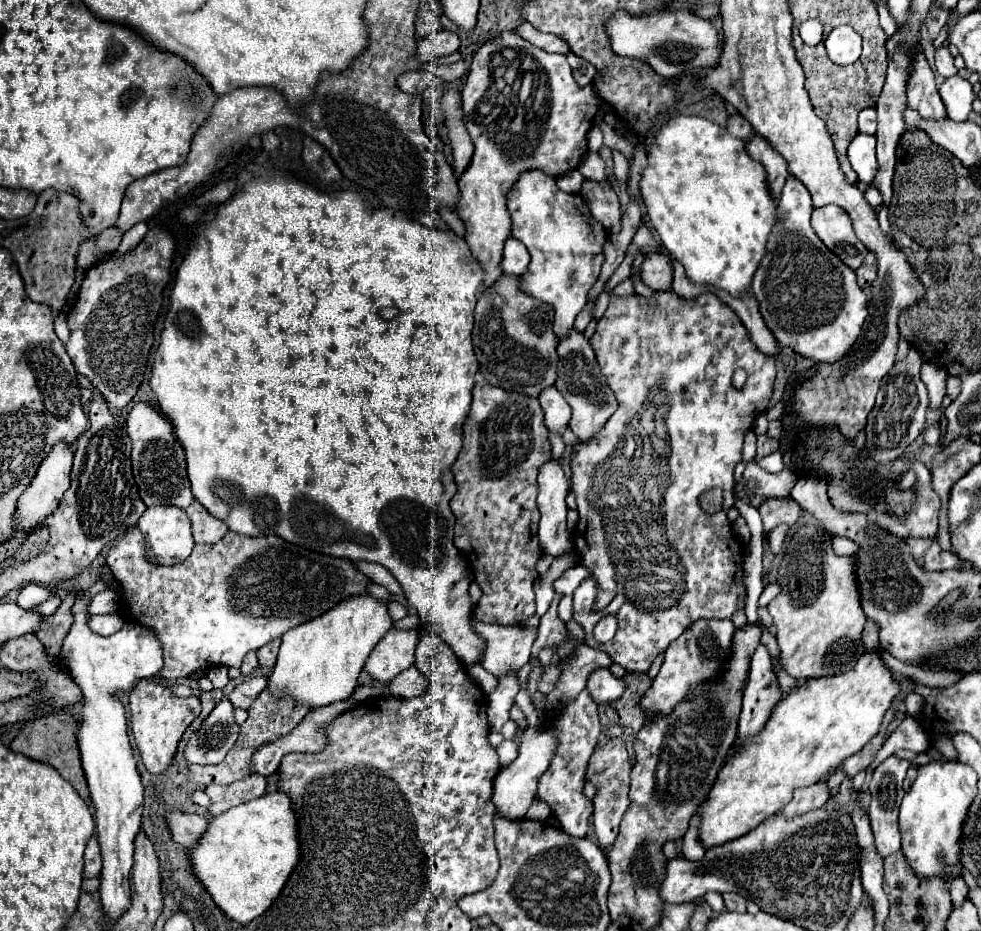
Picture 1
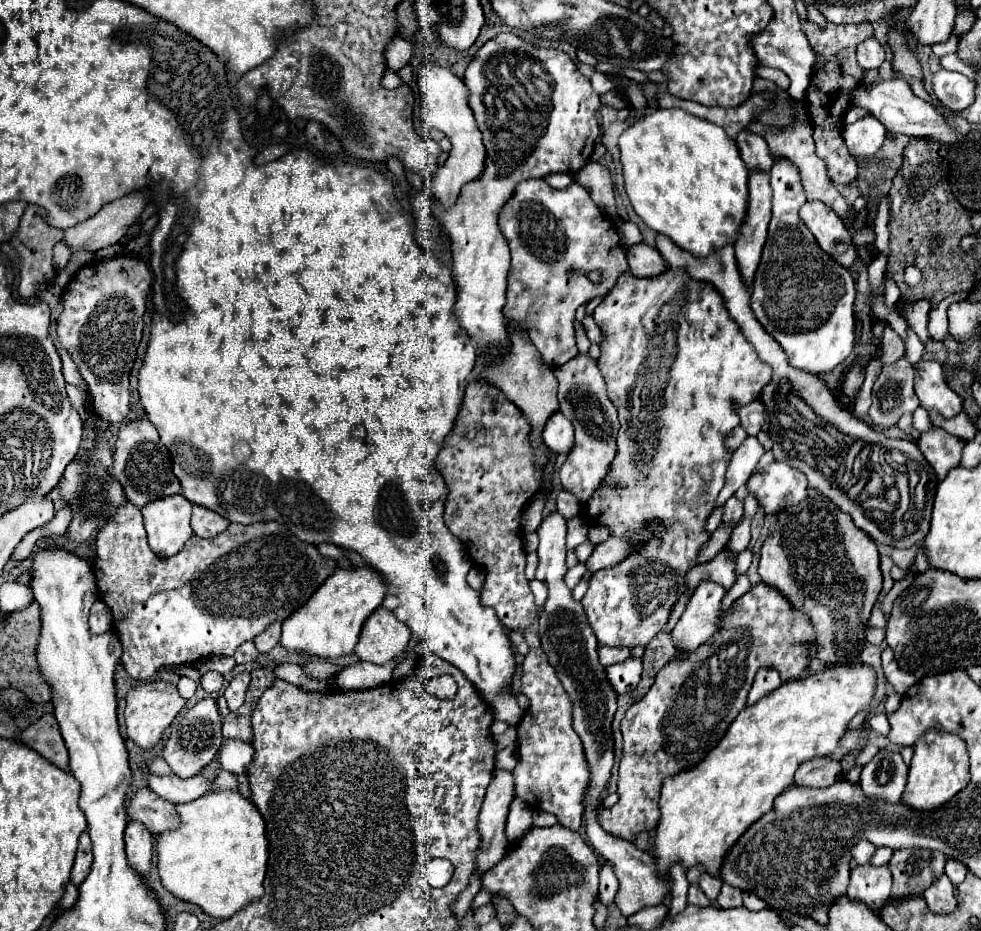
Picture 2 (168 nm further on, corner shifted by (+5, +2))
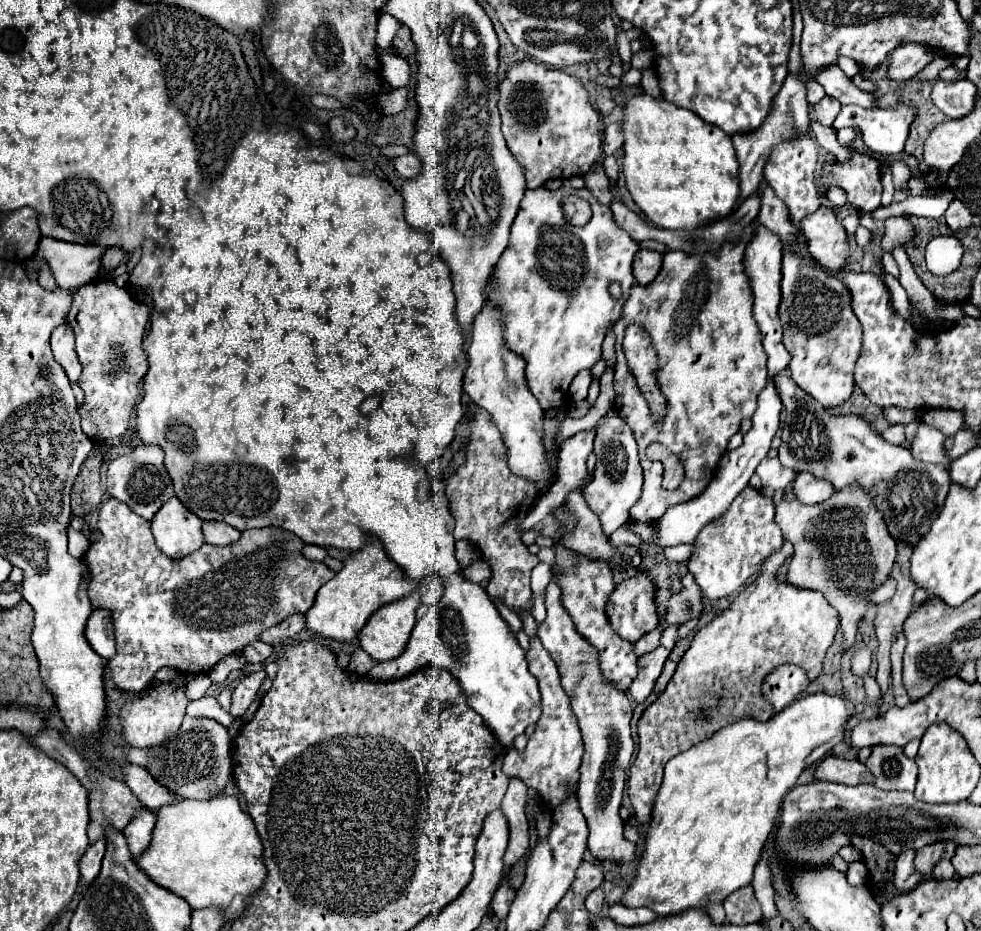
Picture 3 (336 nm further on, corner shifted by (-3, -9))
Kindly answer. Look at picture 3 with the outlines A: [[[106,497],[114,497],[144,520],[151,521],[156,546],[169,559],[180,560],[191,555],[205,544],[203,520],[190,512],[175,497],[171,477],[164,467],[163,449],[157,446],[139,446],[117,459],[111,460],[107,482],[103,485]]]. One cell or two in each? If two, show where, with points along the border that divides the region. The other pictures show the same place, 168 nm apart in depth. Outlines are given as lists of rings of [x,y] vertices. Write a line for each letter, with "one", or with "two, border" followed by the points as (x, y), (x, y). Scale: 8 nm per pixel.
A: two, border (174, 496), (153, 515), (151, 520)

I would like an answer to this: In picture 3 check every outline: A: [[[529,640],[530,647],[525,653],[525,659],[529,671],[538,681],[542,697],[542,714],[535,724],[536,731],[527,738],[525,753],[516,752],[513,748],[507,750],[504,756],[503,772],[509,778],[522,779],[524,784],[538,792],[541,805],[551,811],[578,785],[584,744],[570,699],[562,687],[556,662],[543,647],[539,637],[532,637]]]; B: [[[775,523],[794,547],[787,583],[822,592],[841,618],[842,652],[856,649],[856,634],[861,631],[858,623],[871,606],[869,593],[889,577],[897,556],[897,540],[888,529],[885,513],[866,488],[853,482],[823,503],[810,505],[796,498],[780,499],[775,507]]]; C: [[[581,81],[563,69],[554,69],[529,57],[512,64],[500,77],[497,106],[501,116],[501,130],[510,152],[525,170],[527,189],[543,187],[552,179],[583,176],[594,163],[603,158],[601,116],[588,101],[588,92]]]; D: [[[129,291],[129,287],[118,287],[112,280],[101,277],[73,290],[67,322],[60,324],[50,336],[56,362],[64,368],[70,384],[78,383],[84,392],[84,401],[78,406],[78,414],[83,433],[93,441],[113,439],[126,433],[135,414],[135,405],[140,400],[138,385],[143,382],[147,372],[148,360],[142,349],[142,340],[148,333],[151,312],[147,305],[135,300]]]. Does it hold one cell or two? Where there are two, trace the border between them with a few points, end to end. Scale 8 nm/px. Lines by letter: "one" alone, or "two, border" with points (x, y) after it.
A: one
B: one
C: one
D: two, border (66, 322), (73, 332), (74, 350), (81, 365), (81, 372), (77, 382)

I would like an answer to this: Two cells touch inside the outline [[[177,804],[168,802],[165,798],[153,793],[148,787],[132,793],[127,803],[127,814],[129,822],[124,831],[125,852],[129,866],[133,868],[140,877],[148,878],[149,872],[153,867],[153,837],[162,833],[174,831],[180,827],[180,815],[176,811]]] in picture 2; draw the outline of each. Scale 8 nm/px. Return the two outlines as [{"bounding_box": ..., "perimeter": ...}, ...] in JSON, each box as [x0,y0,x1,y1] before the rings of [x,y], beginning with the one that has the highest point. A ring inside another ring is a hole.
[{"bounding_box":[127,787,180,836],"perimeter":[[[148,787],[132,793],[127,803],[129,819],[144,824],[153,836],[174,831],[180,827],[177,804],[153,793]]]},{"bounding_box":[124,819,153,878],"perimeter":[[[129,819],[124,831],[125,852],[129,866],[133,868],[140,877],[148,878],[153,867],[153,834],[148,831],[144,824]]]}]

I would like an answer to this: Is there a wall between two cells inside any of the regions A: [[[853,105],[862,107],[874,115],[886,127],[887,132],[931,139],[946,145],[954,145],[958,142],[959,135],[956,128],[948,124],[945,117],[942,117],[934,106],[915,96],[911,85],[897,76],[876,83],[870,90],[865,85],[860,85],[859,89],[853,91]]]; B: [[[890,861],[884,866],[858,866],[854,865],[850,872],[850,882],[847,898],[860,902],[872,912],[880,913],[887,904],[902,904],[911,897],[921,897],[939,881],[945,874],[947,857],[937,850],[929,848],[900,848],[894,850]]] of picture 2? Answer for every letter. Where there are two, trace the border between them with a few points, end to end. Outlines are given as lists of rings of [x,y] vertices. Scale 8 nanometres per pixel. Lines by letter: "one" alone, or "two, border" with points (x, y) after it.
A: one
B: two, border (887, 864), (892, 883), (888, 894), (889, 903)

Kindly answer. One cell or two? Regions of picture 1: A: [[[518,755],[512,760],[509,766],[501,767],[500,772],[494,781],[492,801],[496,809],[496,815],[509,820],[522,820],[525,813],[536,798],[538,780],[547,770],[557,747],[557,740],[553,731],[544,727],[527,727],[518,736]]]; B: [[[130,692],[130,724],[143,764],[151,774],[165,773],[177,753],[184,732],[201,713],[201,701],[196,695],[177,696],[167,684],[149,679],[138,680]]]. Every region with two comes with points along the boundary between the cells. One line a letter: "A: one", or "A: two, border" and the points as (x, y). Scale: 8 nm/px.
A: one
B: one

